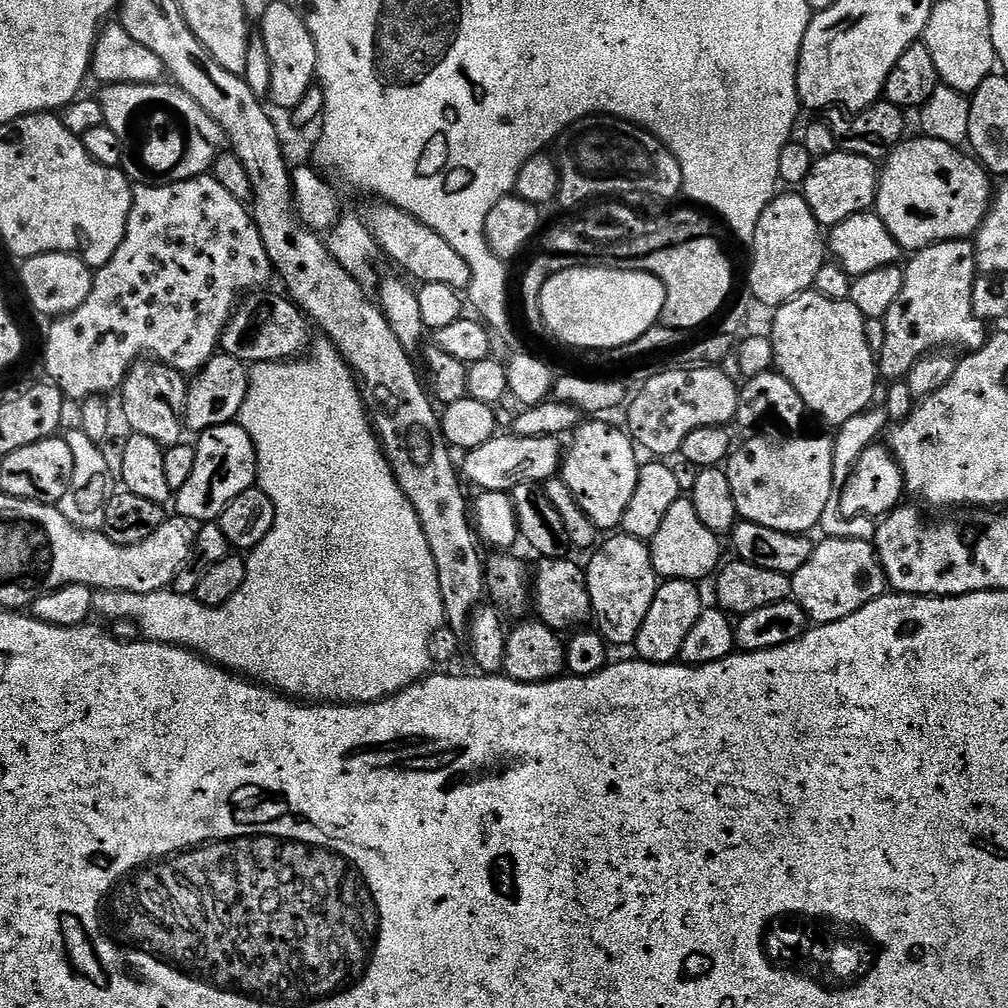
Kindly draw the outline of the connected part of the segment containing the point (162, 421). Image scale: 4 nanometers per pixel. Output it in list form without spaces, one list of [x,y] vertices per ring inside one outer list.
[[[159,362],[137,363],[118,389],[120,404],[124,407],[124,420],[132,427],[133,433],[154,438],[154,442],[158,442],[163,449],[171,448],[182,440],[180,432],[185,391],[185,377],[172,368]]]

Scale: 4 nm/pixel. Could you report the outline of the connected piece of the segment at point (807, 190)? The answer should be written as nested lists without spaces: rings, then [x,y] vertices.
[[[837,150],[829,156],[824,156],[813,163],[810,174],[804,179],[802,195],[805,202],[810,206],[814,218],[822,226],[835,226],[846,218],[850,218],[859,212],[867,212],[876,202],[876,185],[878,183],[878,164],[868,156],[859,156],[853,152]]]

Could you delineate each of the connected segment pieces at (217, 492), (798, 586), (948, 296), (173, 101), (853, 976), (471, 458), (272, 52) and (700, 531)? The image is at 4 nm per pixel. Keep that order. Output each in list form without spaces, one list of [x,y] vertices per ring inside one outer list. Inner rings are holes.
[[[239,422],[219,424],[199,433],[195,441],[194,470],[186,486],[178,489],[174,496],[175,515],[193,522],[216,522],[226,506],[257,483],[256,447]]]
[[[824,540],[812,549],[810,558],[792,575],[792,596],[813,625],[838,622],[885,595],[884,567],[876,557],[876,549],[864,540]]]
[[[946,240],[942,244],[931,244],[931,246],[928,248],[921,248],[913,256],[916,257],[914,257],[913,260],[909,262],[909,264],[906,264],[906,267],[904,268],[904,285],[902,286],[902,290],[898,293],[898,298],[894,298],[894,306],[890,306],[890,310],[887,314],[884,315],[883,318],[884,325],[886,326],[886,342],[882,342],[882,350],[878,353],[878,372],[879,375],[888,382],[899,381],[901,378],[907,377],[908,371],[910,371],[910,369],[913,368],[913,366],[915,366],[916,363],[918,363],[918,361],[923,358],[923,356],[927,356],[929,352],[935,352],[937,350],[943,349],[945,346],[952,346],[948,344],[965,344],[965,349],[975,350],[977,348],[983,348],[986,343],[986,335],[984,336],[985,325],[982,323],[982,321],[980,321],[980,319],[977,318],[977,316],[974,314],[974,310],[972,309],[972,284],[978,278],[975,247],[973,247],[973,245],[969,243],[968,240]]]
[[[171,82],[159,84],[114,84],[107,89],[108,97],[103,97],[104,124],[107,131],[118,142],[122,142],[122,171],[137,185],[177,184],[192,180],[213,171],[216,159],[226,148],[226,137],[222,126],[190,98],[182,89]]]
[[[772,912],[772,916],[764,916],[760,936],[756,936],[756,952],[772,972],[816,984],[820,992],[856,992],[860,984],[868,984],[884,960],[884,948],[888,944],[880,944],[868,932],[868,924],[852,924],[852,920],[836,920],[836,916],[820,916],[820,912]]]
[[[513,432],[497,434],[482,446],[465,453],[460,470],[463,479],[487,492],[510,492],[518,484],[545,483],[553,479],[562,464],[562,444],[555,436],[519,436]]]
[[[272,2],[259,20],[258,27],[264,52],[268,55],[268,96],[278,107],[293,110],[318,80],[318,50],[308,29],[308,21],[298,9]]]
[[[682,498],[670,506],[666,518],[662,518],[662,526],[658,526],[658,534],[654,534],[650,542],[652,565],[657,577],[664,580],[701,582],[721,567],[720,544],[721,537],[702,526],[702,518],[698,518],[698,510],[694,510],[691,499]]]

